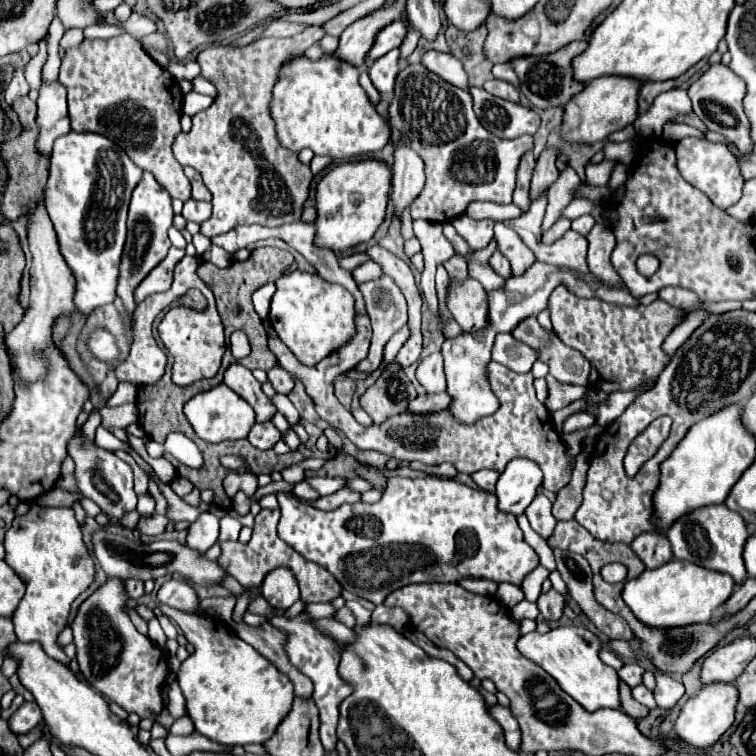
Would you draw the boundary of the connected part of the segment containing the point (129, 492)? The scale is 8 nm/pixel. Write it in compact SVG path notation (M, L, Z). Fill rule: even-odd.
M76 426L74 436L68 442L68 456L74 460L76 464L76 482L78 482L78 490L94 500L100 508L104 508L106 512L110 512L114 518L120 518L124 512L130 512L136 508L136 492L132 488L132 468L122 462L114 452L100 448L94 440L88 440L82 432L82 426Z

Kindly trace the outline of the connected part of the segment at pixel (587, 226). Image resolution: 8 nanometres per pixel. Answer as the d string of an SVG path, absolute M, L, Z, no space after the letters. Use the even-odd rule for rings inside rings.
M580 216L580 218L572 220L572 230L578 232L578 234L582 234L582 236L586 236L592 230L594 224L596 224L596 220L592 216Z

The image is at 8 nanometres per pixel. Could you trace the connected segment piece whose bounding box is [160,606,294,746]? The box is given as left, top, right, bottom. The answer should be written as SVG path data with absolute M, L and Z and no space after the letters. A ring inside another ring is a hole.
M170 606L160 608L182 628L188 642L196 648L176 674L186 698L186 712L196 730L206 738L228 746L264 744L270 740L282 718L292 710L294 684L290 678L254 646L240 640L226 622L206 614L184 614Z

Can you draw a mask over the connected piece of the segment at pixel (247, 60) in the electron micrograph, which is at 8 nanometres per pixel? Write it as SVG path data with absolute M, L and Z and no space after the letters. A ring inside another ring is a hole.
M308 26L304 32L290 38L262 38L244 48L230 46L210 46L202 50L196 58L200 64L200 76L214 82L218 96L212 106L204 112L198 112L192 118L192 130L180 132L172 144L174 158L182 166L192 166L200 172L206 188L212 192L212 216L202 224L202 234L212 238L224 232L230 232L238 224L262 224L262 226L282 226L300 220L302 204L308 198L308 188L312 182L312 172L306 164L300 162L298 154L286 150L276 136L274 118L270 118L270 98L274 82L278 80L280 68L296 58L324 36L320 26Z

